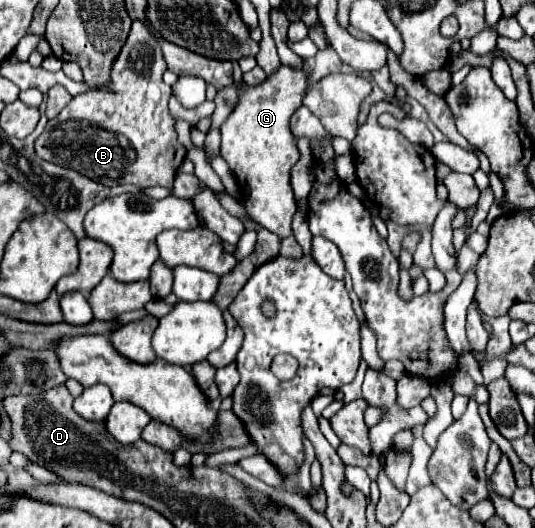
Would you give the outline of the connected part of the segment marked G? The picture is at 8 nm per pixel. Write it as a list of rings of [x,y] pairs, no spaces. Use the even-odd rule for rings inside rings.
[[[280,65],[262,85],[240,85],[240,99],[220,127],[220,155],[238,179],[248,215],[278,237],[292,235],[296,201],[290,187],[290,169],[300,159],[300,153],[290,133],[290,117],[302,105],[308,77],[306,69]]]

